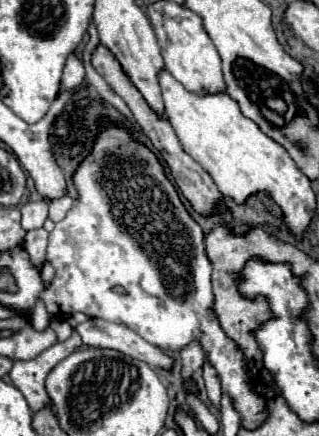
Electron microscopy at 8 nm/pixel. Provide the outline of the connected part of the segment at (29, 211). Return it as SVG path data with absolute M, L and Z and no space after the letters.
M44 199L30 201L22 207L22 227L26 231L40 229L46 219L48 219L48 203Z

